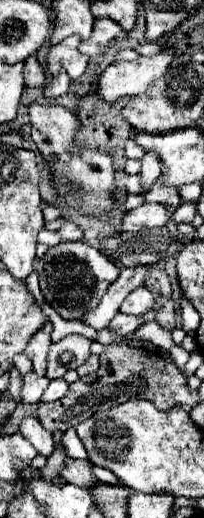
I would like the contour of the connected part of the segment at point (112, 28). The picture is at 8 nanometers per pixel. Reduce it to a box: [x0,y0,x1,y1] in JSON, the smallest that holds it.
[79,19,121,57]

